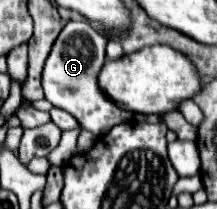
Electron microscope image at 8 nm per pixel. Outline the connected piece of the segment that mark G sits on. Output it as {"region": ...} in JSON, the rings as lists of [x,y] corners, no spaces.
{"region":[[[70,22],[58,36],[58,40],[52,46],[52,52],[46,60],[44,74],[42,74],[42,86],[46,100],[50,100],[56,108],[62,108],[70,112],[80,128],[92,132],[94,136],[104,136],[110,132],[116,124],[128,122],[132,118],[132,112],[118,108],[104,92],[98,88],[98,72],[104,66],[106,60],[106,38],[100,36],[90,24],[86,22]]]}

